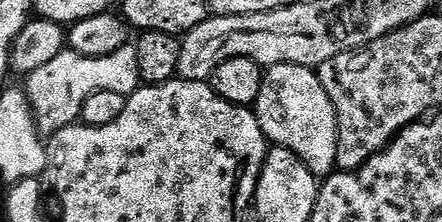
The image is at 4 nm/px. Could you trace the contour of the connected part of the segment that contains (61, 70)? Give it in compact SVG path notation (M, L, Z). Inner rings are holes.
M128 42L117 54L105 58L85 58L81 54L65 50L53 58L41 70L33 70L26 77L25 91L31 104L35 124L44 137L50 138L62 128L72 127L83 115L83 101L94 92L113 90L113 94L132 96L141 86L137 70L137 50Z

